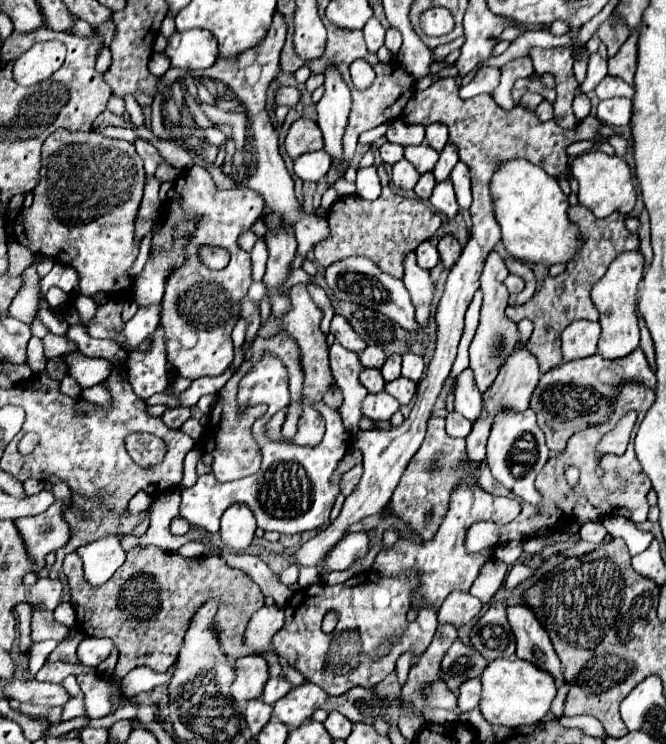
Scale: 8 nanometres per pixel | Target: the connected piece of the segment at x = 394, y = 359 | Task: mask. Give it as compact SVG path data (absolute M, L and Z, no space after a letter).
M390 355L380 371L382 371L382 375L384 375L386 381L398 379L400 377L400 355Z

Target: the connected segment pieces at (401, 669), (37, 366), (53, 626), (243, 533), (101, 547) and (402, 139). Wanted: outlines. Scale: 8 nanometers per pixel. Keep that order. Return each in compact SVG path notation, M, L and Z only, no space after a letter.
M402 653L400 659L398 659L398 667L396 667L396 671L398 671L398 681L400 681L400 683L404 683L406 677L408 677L410 661L412 661L412 653Z
M32 336L27 345L27 364L34 373L39 374L45 370L46 363L42 340Z
M42 609L32 611L32 633L30 633L32 645L46 639L60 641L64 635L66 635L66 627L58 623L50 611L42 611Z
M230 505L230 509L226 509L226 513L222 515L220 533L222 533L224 547L230 547L234 551L246 549L256 533L254 513L250 513L250 507Z
M106 537L82 545L76 553L84 563L84 577L92 587L104 585L124 563L124 551L118 543L118 537Z
M402 119L394 121L386 133L390 143L398 143L402 147L422 145L424 143L424 127L422 125L406 125Z

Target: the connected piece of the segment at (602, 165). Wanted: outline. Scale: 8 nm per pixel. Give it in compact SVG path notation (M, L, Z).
M588 151L574 157L572 175L578 181L578 201L588 207L596 217L608 217L614 211L630 213L636 203L636 185L630 165L620 157L610 157L602 151Z

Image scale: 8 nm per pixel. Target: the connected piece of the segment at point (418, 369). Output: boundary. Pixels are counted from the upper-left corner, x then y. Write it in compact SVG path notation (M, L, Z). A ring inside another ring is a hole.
M406 353L402 355L402 377L408 377L412 381L420 381L420 377L424 375L424 363L422 363L422 355L418 353Z

